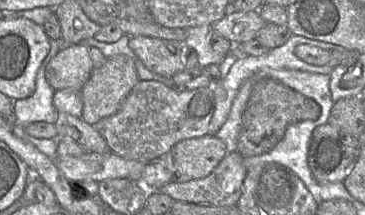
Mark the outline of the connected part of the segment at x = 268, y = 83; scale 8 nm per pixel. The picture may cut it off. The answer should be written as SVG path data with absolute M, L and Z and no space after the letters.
M271 68L259 70L247 78L239 88L229 116L216 136L225 143L227 152L238 151L244 157L267 153L284 138L290 125L301 121L314 121L320 117L321 107L312 99L312 96L315 97L318 92L327 95L327 89L330 89L330 75L327 74Z

